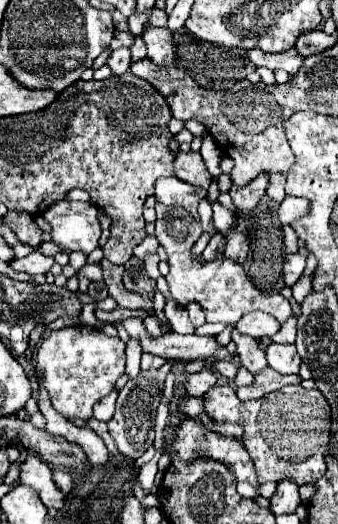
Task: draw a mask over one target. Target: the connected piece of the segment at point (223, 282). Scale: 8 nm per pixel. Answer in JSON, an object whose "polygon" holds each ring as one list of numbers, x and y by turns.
{"polygon":[[162,177,160,181,156,181,156,213,158,213,156,237,168,253,170,273,166,275,166,281,170,285,172,297,180,307,186,307,188,303,198,303,206,313,206,321,210,323,222,321,226,325,236,325,242,315,258,309,274,315,278,323,284,323,292,315,290,301,280,293,274,295,262,293,246,277,244,267,236,259,226,255,216,255,212,261,204,261,202,255,192,255,190,249,202,235,200,215,196,207,204,197,206,197,206,189,188,185,178,177,170,177,170,179]]}

